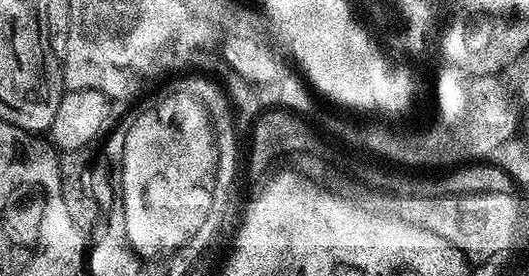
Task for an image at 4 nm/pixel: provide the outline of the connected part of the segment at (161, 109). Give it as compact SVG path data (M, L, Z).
M167 96L159 106L154 106L151 110L146 110L138 119L130 122L127 130L127 138L124 140L123 152L120 155L122 162L122 195L120 201L124 212L124 224L126 225L126 241L130 244L130 249L142 260L153 260L159 256L171 254L176 248L185 244L196 232L196 228L204 225L204 216L211 207L213 192L213 180L217 172L218 151L215 149L214 127L211 125L209 115L200 103L192 99L184 99L177 96Z

